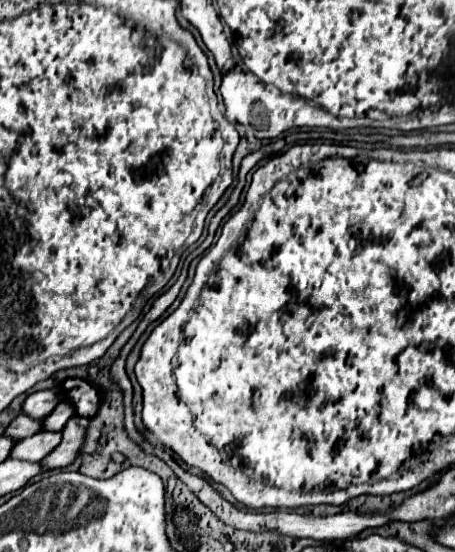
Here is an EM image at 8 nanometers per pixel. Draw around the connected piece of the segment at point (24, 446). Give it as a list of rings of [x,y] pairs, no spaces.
[[[40,431],[40,433],[34,433],[32,437],[16,441],[10,451],[10,457],[22,459],[22,461],[40,461],[58,445],[58,441],[60,441],[60,433]]]

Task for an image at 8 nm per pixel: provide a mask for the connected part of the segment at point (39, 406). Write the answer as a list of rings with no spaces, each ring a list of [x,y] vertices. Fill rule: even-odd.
[[[58,387],[48,391],[36,391],[28,395],[26,401],[22,403],[22,413],[32,419],[44,419],[60,401],[62,401],[62,393],[58,391]]]

